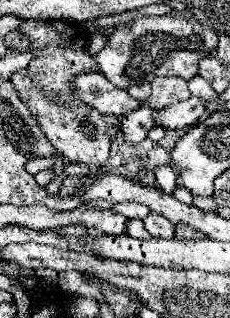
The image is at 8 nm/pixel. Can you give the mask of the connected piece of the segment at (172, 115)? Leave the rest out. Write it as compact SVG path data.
M190 96L186 102L176 102L158 112L158 124L168 130L182 130L194 126L206 112L206 100Z

